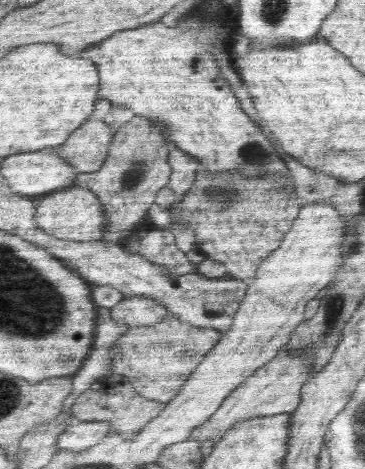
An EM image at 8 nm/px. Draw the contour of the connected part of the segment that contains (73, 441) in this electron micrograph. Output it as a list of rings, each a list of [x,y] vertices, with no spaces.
[[[108,421],[74,422],[58,435],[56,439],[57,450],[84,451],[97,445],[111,431]]]

